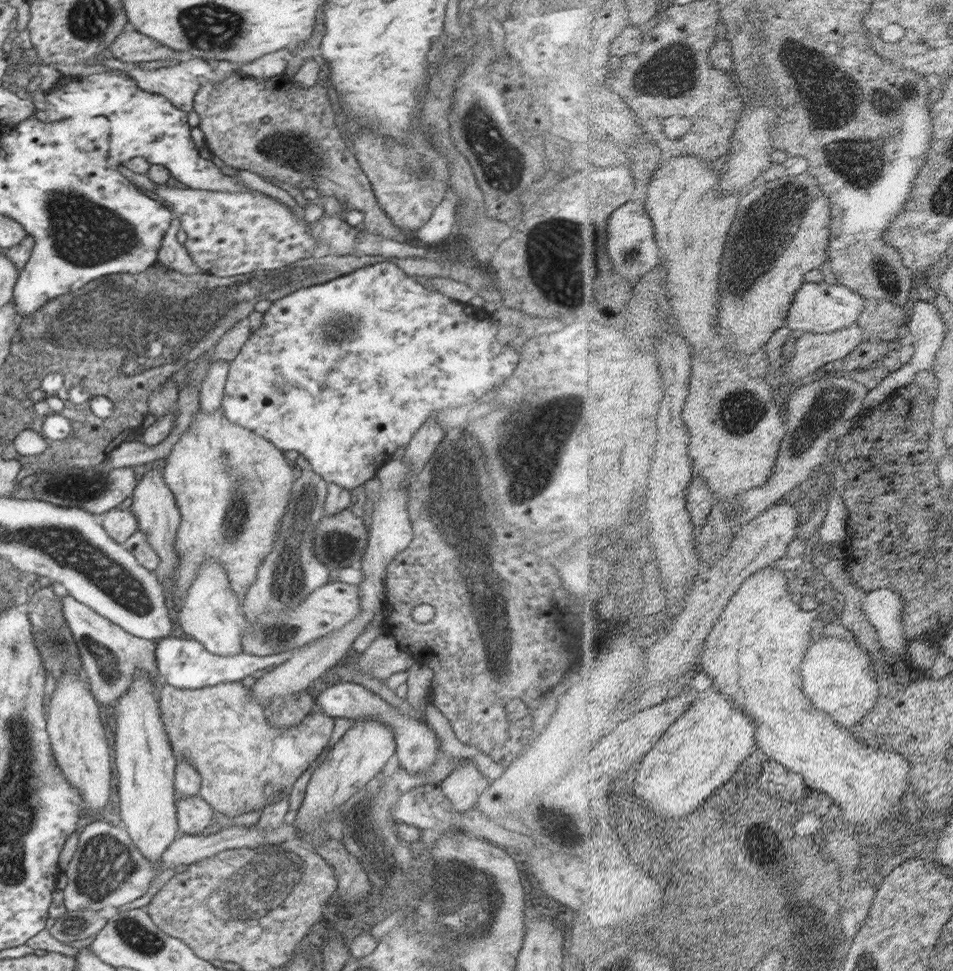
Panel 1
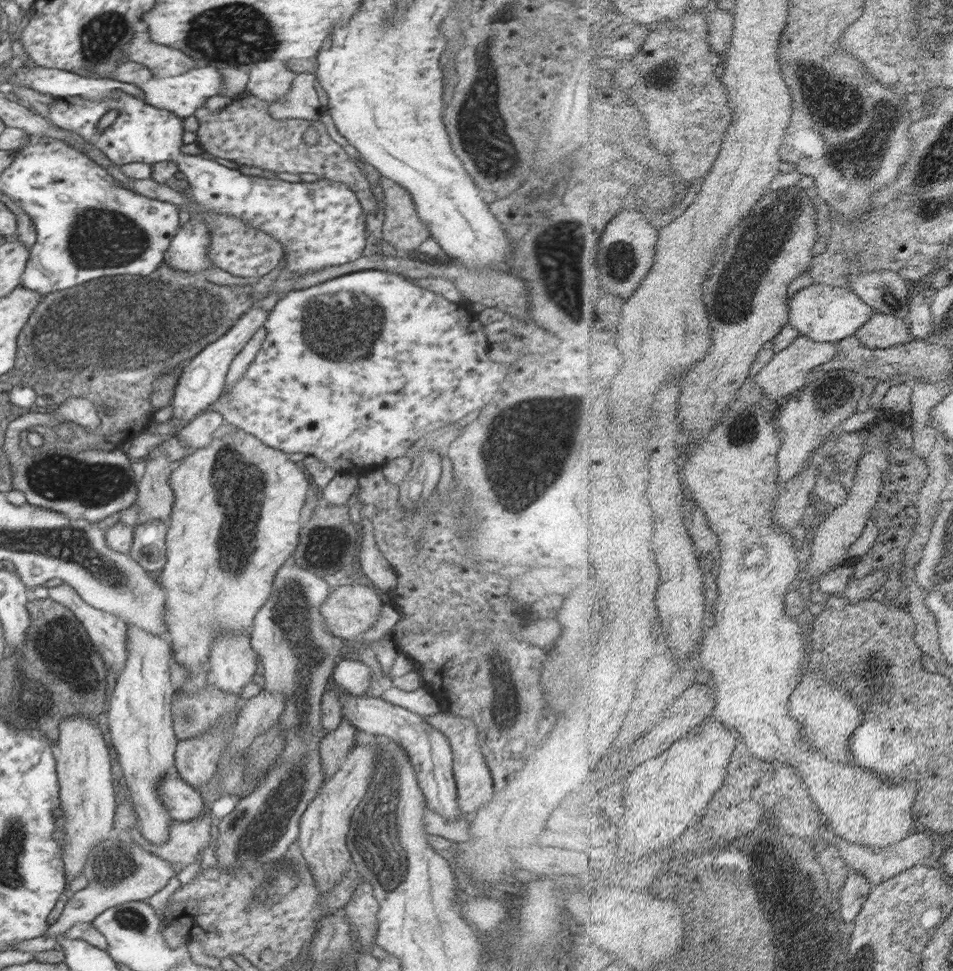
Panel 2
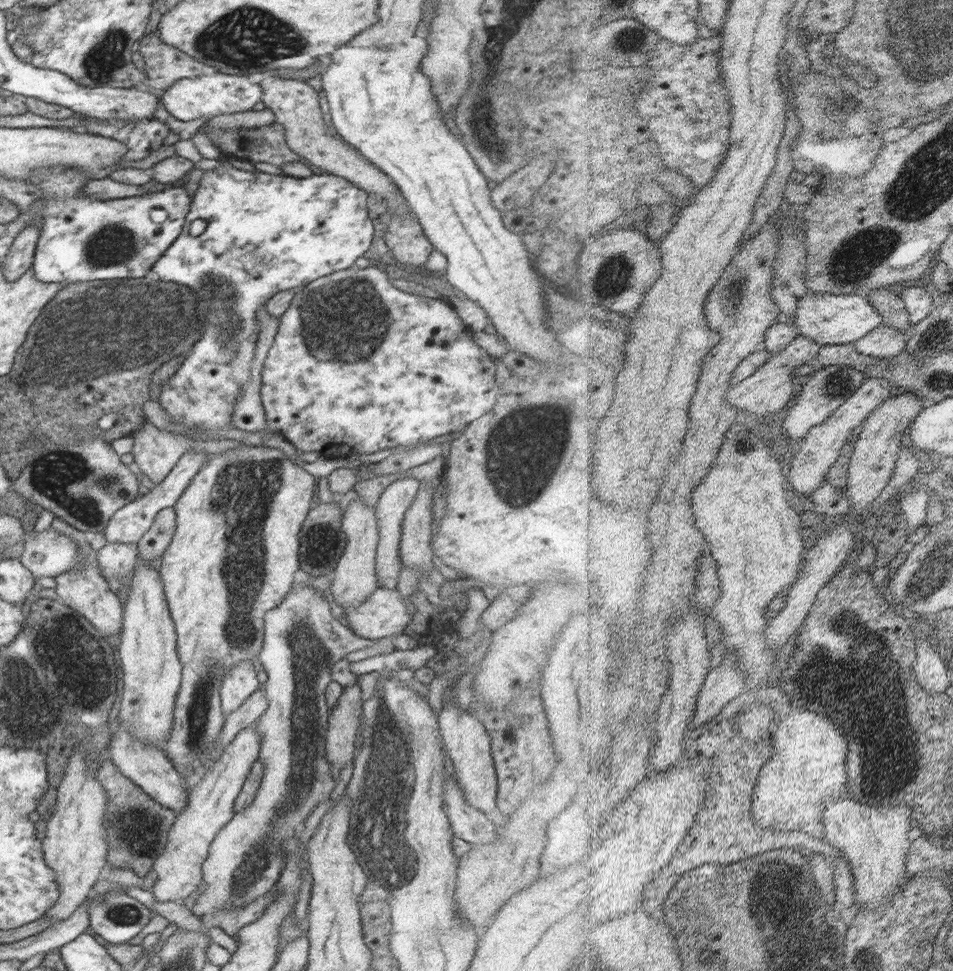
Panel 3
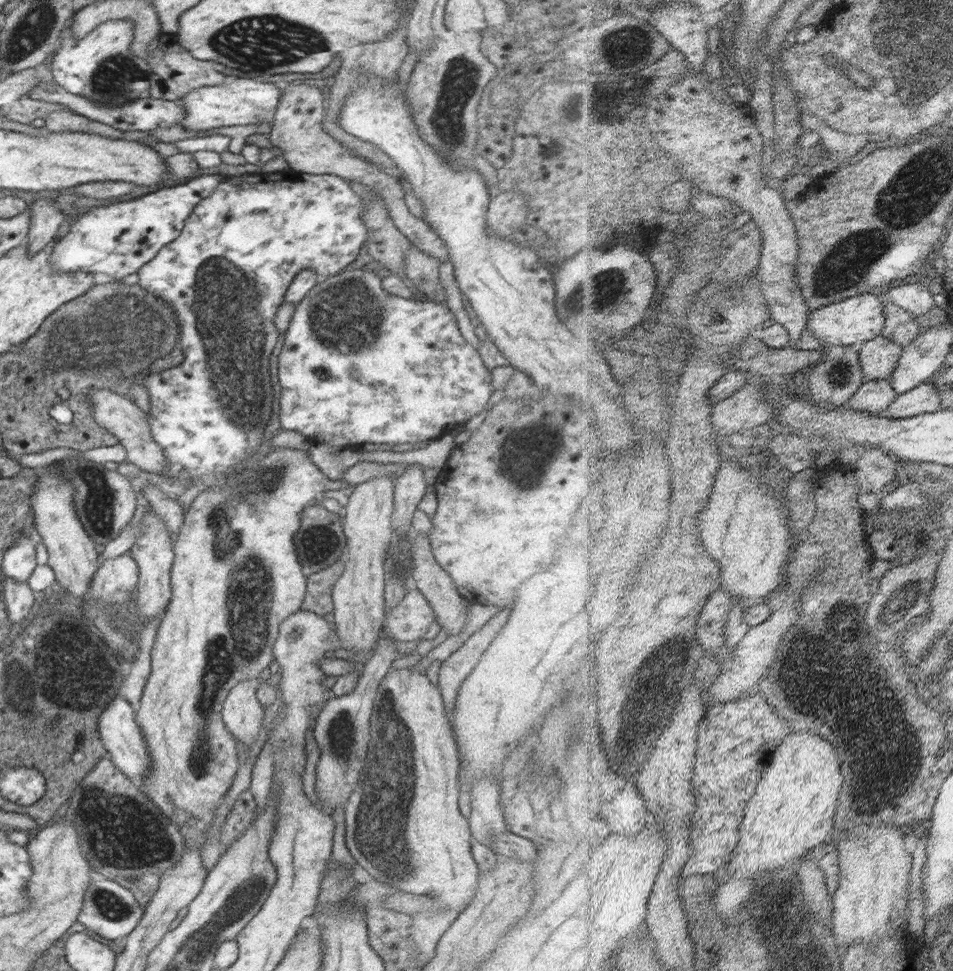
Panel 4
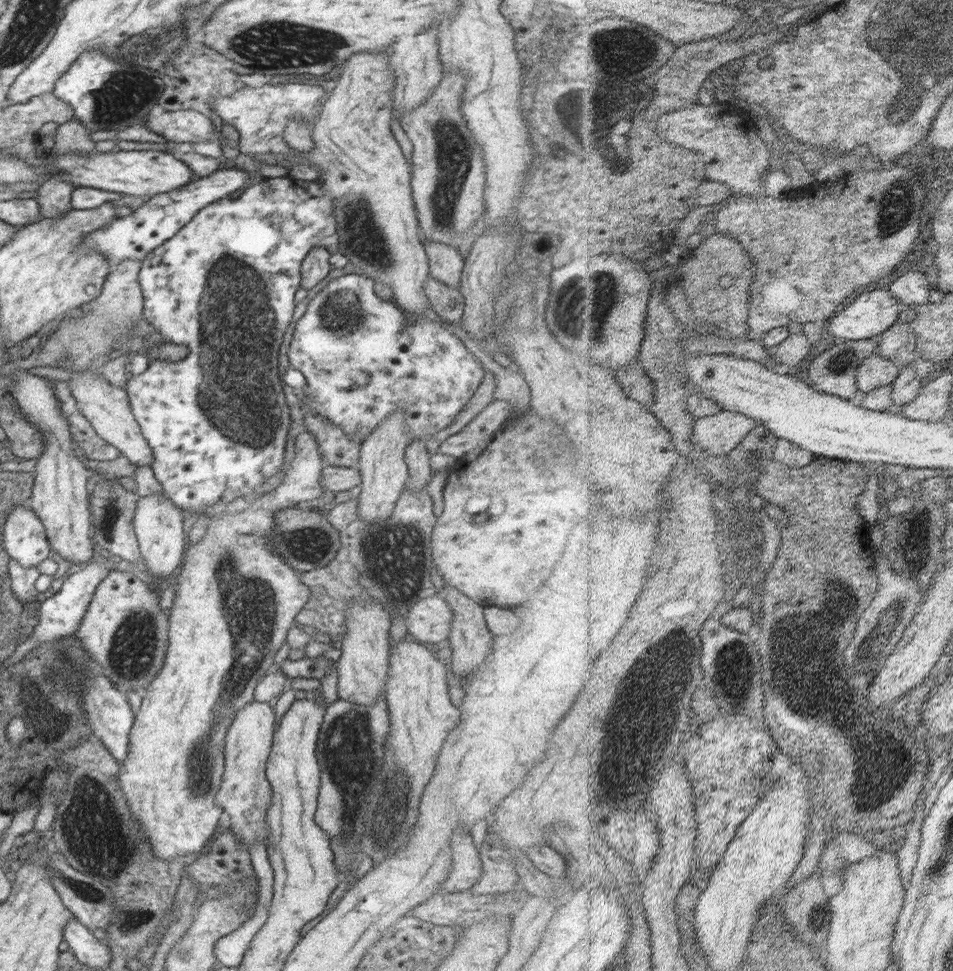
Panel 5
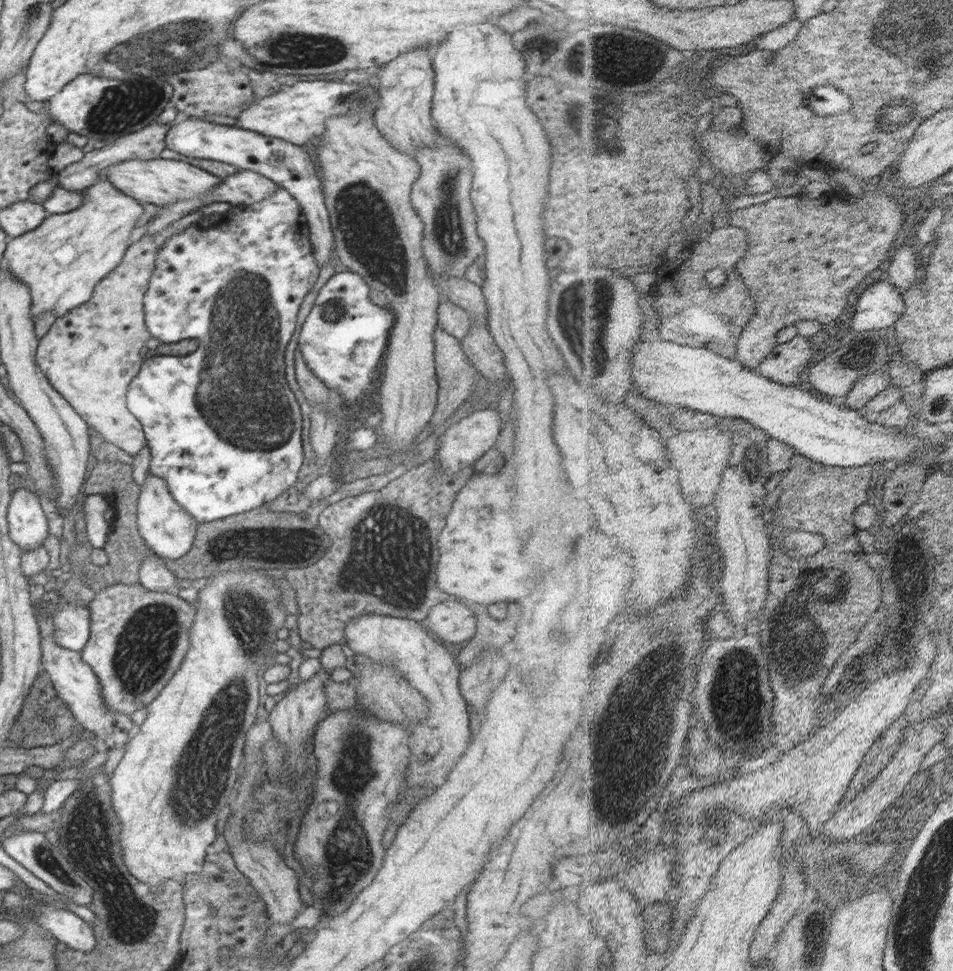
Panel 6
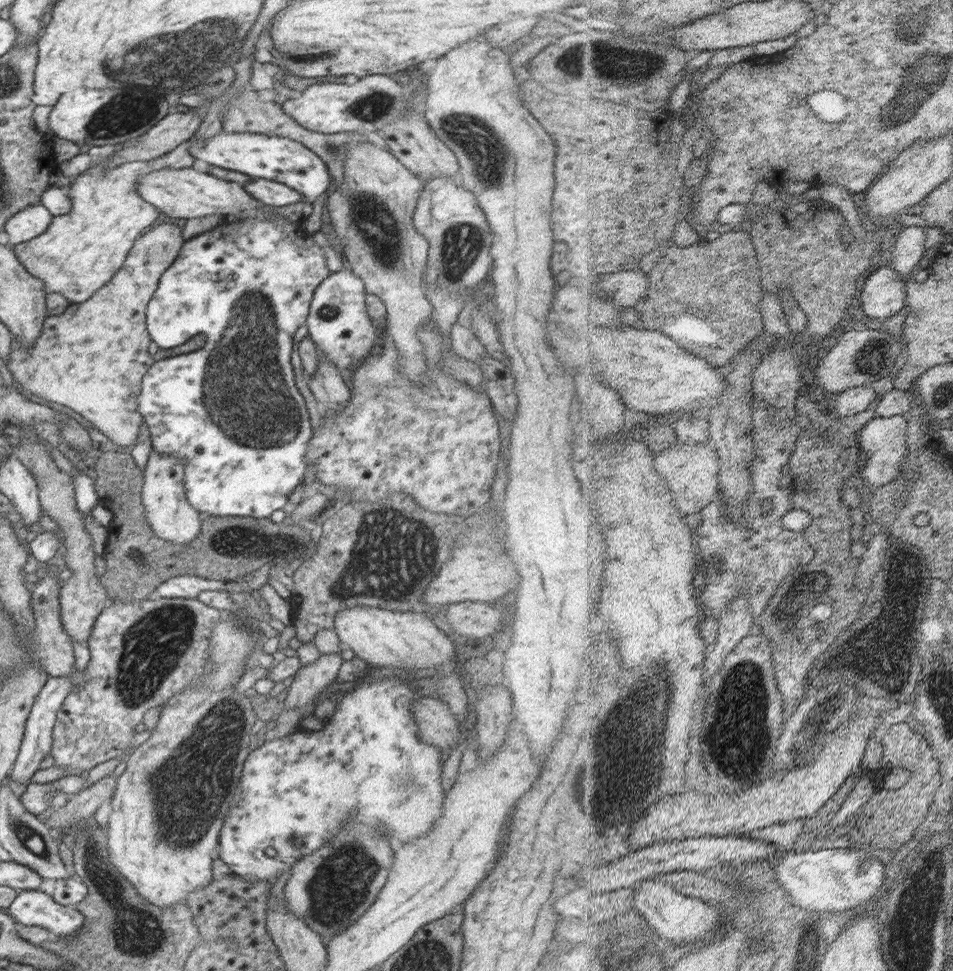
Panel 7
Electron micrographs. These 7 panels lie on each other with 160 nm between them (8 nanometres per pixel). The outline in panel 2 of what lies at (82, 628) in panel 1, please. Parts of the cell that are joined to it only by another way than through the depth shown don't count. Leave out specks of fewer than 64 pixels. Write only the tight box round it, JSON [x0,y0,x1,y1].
[50,583,128,674]

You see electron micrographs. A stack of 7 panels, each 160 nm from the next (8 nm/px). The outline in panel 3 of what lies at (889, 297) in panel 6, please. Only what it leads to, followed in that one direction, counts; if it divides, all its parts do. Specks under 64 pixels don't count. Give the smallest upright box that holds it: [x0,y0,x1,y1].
[795,293,885,345]

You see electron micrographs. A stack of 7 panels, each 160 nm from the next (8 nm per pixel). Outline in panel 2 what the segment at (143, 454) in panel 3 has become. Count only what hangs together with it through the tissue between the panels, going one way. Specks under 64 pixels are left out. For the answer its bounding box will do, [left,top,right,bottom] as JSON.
[136,439,174,525]

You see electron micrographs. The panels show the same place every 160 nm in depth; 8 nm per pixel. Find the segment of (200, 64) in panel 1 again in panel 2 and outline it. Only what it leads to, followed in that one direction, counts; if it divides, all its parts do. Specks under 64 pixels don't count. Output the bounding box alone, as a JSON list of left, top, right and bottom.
[137,65,223,119]

